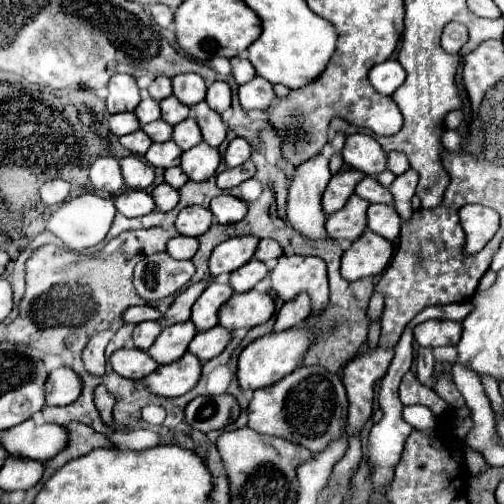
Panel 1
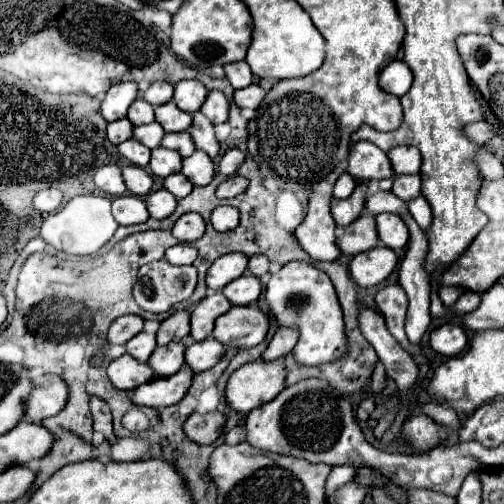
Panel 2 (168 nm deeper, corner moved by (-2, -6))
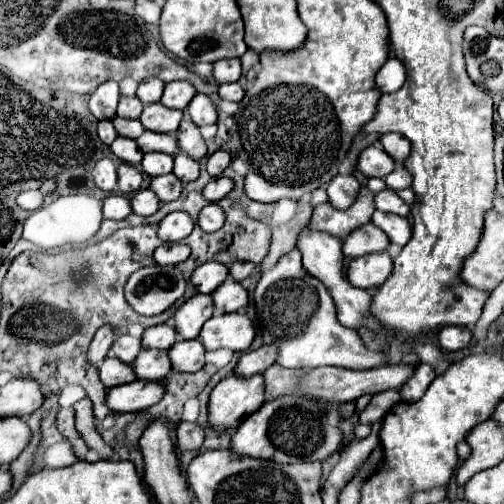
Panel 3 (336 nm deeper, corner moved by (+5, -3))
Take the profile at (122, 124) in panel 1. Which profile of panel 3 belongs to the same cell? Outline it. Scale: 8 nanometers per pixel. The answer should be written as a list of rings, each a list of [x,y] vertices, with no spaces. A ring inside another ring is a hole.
[[[101,120],[101,126],[99,126],[99,138],[103,144],[111,144],[115,138],[117,138],[117,130],[113,126],[113,120]]]

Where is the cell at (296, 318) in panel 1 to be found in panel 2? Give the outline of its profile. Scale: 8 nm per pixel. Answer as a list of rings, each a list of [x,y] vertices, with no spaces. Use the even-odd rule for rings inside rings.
[[[282,327],[276,331],[276,335],[268,343],[266,351],[262,353],[262,361],[276,361],[276,359],[288,355],[294,349],[294,345],[296,345],[296,331]]]

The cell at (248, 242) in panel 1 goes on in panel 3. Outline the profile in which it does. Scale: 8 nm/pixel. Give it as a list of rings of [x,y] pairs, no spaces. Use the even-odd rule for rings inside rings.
[[[211,260],[211,262],[205,262],[201,264],[193,276],[191,276],[191,282],[195,284],[197,292],[203,292],[203,294],[211,294],[219,284],[225,282],[225,278],[229,276],[229,266],[223,264],[223,262],[217,262],[217,260]]]

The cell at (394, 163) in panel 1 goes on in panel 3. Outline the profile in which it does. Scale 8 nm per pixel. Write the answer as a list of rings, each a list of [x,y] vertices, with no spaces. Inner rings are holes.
[[[383,134],[379,142],[383,144],[385,152],[395,160],[395,164],[403,164],[403,160],[409,158],[411,144],[409,144],[409,140],[405,140],[405,136],[401,136],[401,134]]]

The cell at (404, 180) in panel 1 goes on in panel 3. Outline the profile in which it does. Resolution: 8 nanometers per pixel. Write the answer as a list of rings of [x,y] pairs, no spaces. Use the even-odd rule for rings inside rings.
[[[395,166],[395,170],[391,174],[385,176],[385,182],[387,182],[387,188],[389,190],[403,190],[403,188],[409,188],[411,186],[411,172],[405,168],[405,166]]]

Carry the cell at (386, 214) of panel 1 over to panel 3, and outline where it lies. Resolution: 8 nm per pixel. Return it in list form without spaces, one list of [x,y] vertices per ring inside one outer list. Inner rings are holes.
[[[375,210],[371,222],[375,226],[379,226],[389,236],[389,242],[393,242],[397,246],[405,246],[409,242],[409,238],[411,238],[411,226],[409,226],[407,218]]]

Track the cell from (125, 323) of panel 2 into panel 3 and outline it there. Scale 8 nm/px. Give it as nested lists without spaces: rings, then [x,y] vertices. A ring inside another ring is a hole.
[[[101,326],[101,328],[97,330],[97,334],[95,334],[91,346],[89,346],[89,354],[87,354],[89,362],[91,362],[91,364],[101,362],[101,360],[107,356],[107,352],[109,352],[113,340],[115,340],[115,330],[113,330],[111,326]]]

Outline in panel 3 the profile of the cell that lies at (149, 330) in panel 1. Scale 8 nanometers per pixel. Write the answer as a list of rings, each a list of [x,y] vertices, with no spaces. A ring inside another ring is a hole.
[[[123,334],[113,342],[113,346],[109,350],[109,356],[115,356],[115,358],[131,364],[137,358],[139,352],[141,352],[141,338]]]

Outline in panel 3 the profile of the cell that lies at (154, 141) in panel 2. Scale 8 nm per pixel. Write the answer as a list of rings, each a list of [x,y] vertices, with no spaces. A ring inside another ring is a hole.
[[[115,118],[113,120],[119,136],[125,136],[125,138],[133,138],[137,140],[141,136],[141,132],[145,130],[143,124],[139,120],[125,120],[125,118]]]

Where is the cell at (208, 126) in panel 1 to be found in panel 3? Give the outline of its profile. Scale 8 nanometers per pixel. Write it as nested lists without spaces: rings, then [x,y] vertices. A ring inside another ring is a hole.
[[[187,114],[177,130],[177,142],[179,142],[181,152],[191,156],[193,160],[201,160],[207,154],[207,144],[199,132],[199,126],[193,124],[193,120],[189,120]]]

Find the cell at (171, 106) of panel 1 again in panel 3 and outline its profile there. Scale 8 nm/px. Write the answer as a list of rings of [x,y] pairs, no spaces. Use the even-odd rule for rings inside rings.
[[[161,102],[155,104],[147,104],[143,114],[141,114],[141,124],[151,130],[151,132],[177,132],[181,120],[183,120],[183,112],[181,110],[173,110],[173,108],[165,108]]]

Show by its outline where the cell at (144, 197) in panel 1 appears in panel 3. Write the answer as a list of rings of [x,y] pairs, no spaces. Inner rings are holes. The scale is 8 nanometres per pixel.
[[[111,194],[103,200],[103,216],[109,220],[123,220],[125,216],[129,216],[133,212],[133,208],[129,208],[129,200],[121,194]]]

